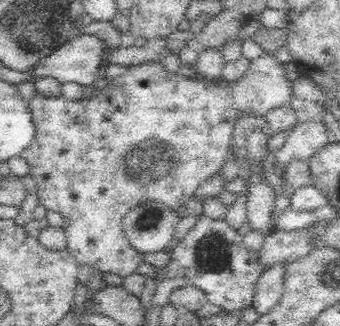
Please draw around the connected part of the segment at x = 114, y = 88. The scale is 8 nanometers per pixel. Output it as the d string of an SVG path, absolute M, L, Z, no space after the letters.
M271 53L256 56L256 58L248 62L246 72L238 80L232 80L232 82L226 80L222 84L214 84L207 79L202 79L200 76L184 77L178 72L168 72L164 70L162 60L144 62L128 67L128 70L122 76L108 80L108 85L102 90L97 90L95 96L90 98L68 100L62 96L45 96L37 91L30 100L25 100L25 105L34 125L35 137L33 142L21 152L20 156L28 163L29 173L35 179L37 185L35 194L39 200L39 205L44 206L48 211L59 213L64 218L62 228L67 239L67 249L72 252L77 263L85 264L85 266L88 264L103 273L128 277L130 274L134 274L139 265L142 264L142 254L134 250L126 241L122 224L124 216L133 207L148 204L149 202L165 205L168 209L176 212L182 207L187 207L188 202L194 198L194 194L201 184L211 178L213 174L217 174L220 168L224 166L229 152L228 136L232 134L238 118L240 116L263 117L270 110L290 103L293 97L294 81L288 80L286 70L284 70L284 63L278 62L276 56Z

